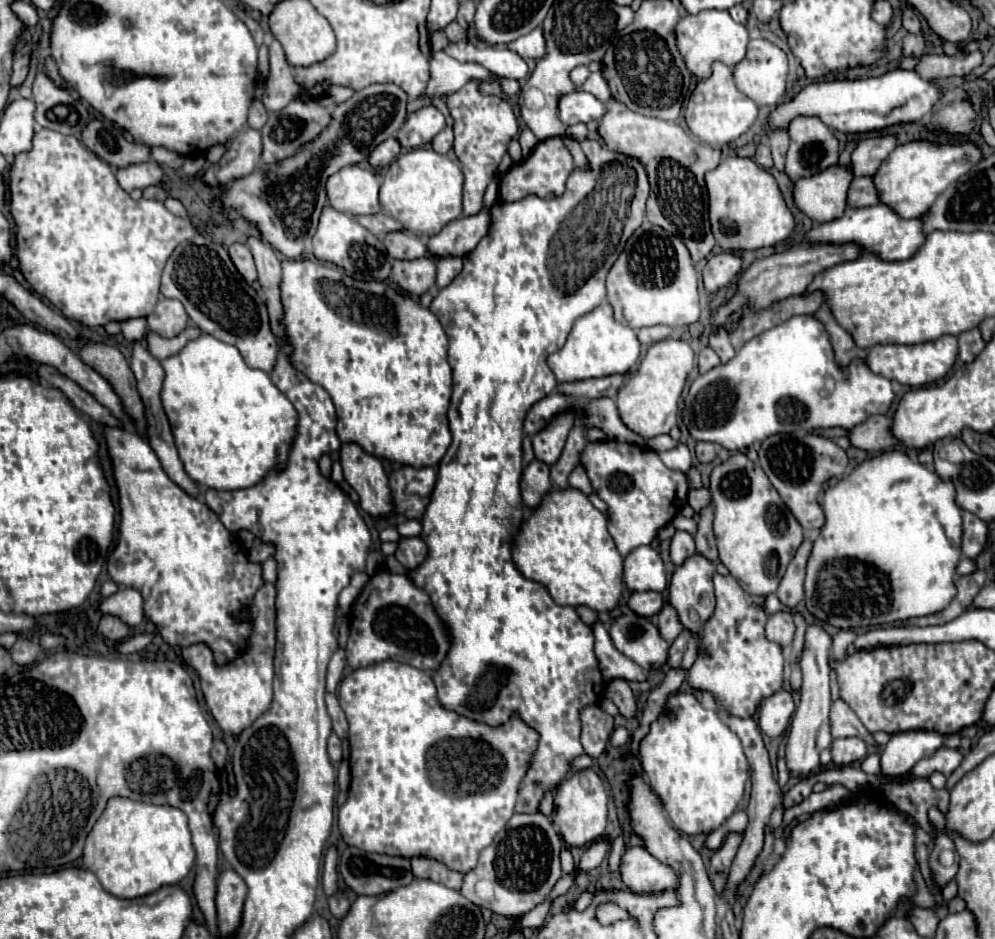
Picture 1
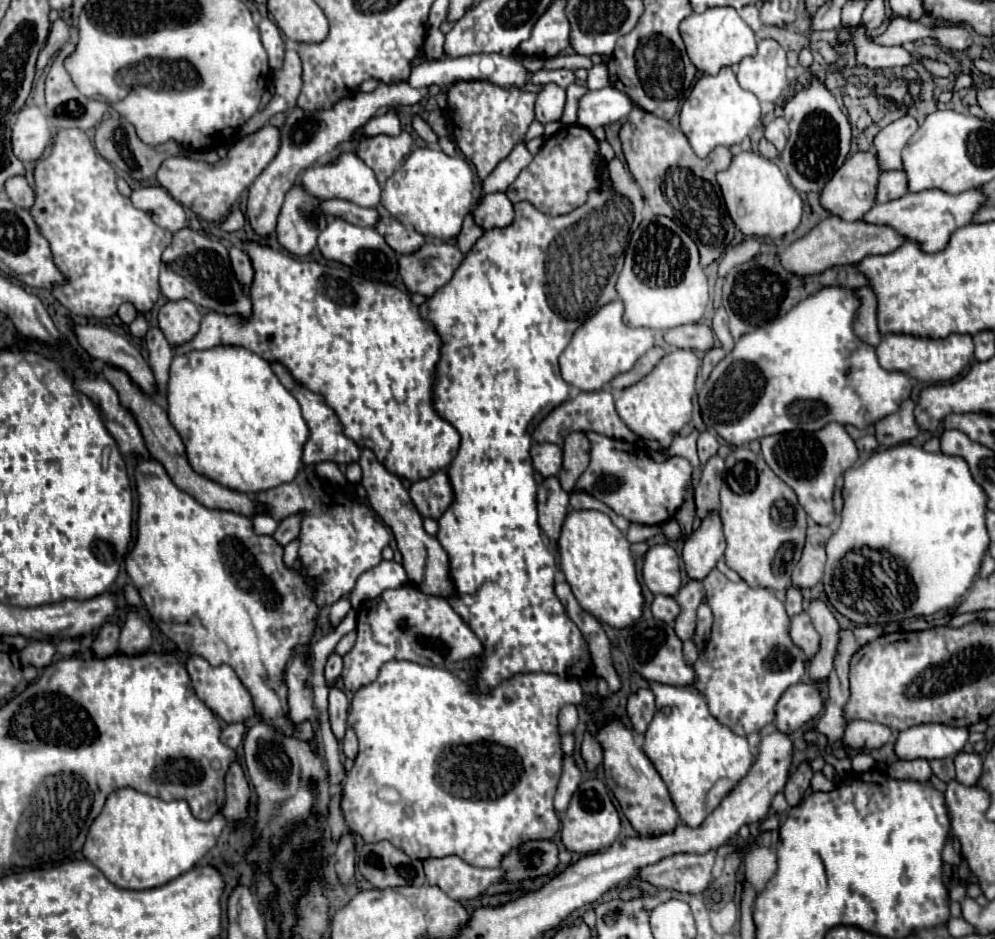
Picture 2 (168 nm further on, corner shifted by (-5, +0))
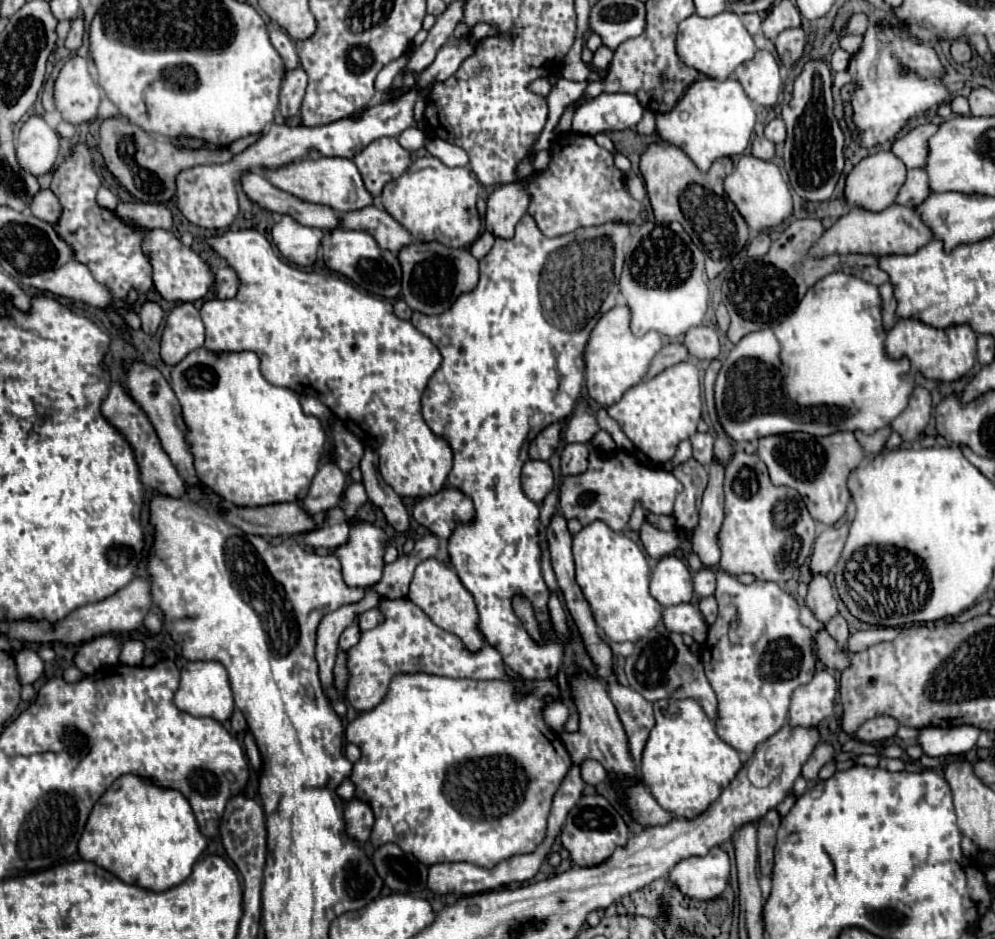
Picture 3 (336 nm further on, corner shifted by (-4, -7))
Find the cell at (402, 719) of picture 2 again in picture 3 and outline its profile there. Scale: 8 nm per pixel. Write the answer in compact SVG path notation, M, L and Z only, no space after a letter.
M398 673L394 681L390 681L390 689L386 697L382 699L382 705L378 709L372 709L370 713L358 713L348 725L346 725L346 741L360 747L362 755L354 763L354 769L350 773L350 781L356 787L356 799L366 801L374 811L374 829L370 833L370 843L374 847L396 843L406 849L406 853L418 857L422 865L432 867L436 863L452 863L452 861L466 861L474 863L478 867L494 867L504 859L510 859L514 855L526 855L534 853L534 849L546 839L546 819L550 813L552 797L562 783L566 771L570 769L572 761L566 753L560 737L550 731L550 727L544 721L544 705L548 705L548 699L562 701L562 687L556 679L496 679L496 681L474 681L474 679L450 679L450 677L438 677L428 673Z

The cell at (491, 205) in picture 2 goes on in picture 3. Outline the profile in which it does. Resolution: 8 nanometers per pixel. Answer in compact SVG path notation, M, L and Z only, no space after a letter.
M526 179L518 183L506 183L496 187L488 197L488 209L484 217L486 231L494 237L514 237L514 227L528 209L528 193L524 191Z

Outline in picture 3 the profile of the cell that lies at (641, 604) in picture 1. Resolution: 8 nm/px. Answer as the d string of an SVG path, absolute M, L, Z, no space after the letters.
M680 603L680 605L666 607L662 611L662 621L664 621L666 629L670 629L674 633L688 633L698 643L704 643L704 639L706 639L708 627L702 621L696 605L692 605L692 603Z

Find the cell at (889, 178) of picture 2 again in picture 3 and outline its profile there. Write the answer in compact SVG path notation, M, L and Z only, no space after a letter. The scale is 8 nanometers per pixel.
M910 169L906 173L906 181L902 183L902 189L898 191L898 205L920 205L930 195L928 179L924 169Z

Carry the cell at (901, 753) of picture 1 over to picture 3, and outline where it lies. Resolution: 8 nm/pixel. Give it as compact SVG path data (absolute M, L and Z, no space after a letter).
M970 725L960 727L924 727L918 733L918 745L928 757L944 757L944 755L962 755L968 753L976 745L976 731Z

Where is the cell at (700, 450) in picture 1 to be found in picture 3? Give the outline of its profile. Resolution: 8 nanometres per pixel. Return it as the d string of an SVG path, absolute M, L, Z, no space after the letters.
M696 433L690 437L692 441L692 449L694 449L694 459L708 467L712 463L712 447L714 447L714 437L710 433Z

